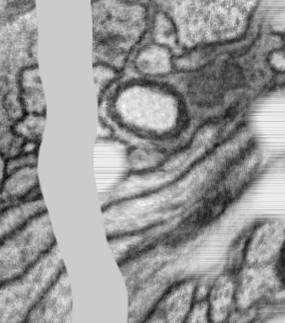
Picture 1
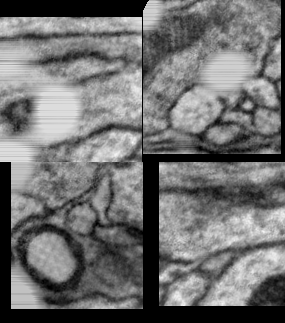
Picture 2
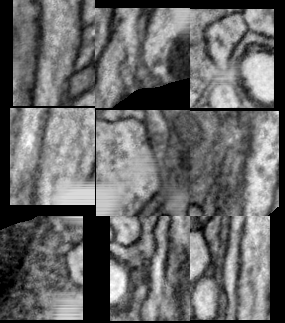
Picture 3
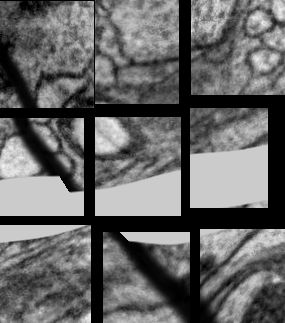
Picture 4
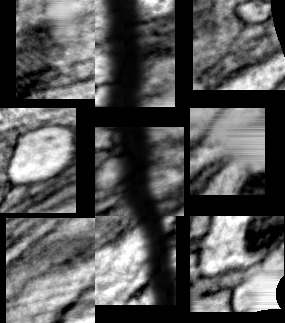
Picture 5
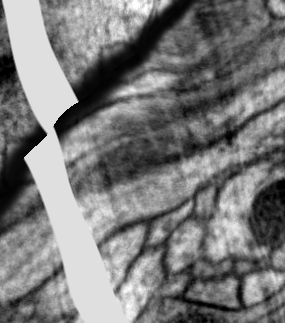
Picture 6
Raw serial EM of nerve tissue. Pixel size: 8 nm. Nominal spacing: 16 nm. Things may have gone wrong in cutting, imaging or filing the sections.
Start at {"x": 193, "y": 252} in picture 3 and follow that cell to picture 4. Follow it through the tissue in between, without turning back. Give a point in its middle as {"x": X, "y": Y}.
{"x": 23, "y": 155}

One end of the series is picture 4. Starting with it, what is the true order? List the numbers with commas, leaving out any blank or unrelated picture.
4, 5, 3, 6, 1, 2

